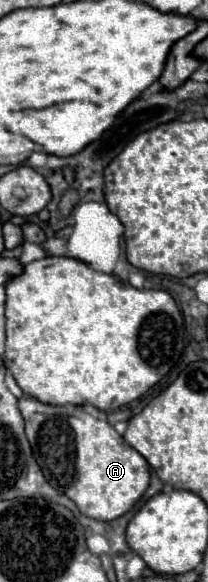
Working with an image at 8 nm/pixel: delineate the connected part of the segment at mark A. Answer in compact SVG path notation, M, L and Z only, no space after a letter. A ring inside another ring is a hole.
M20 397L18 409L26 421L26 437L34 459L46 481L70 497L82 515L98 521L118 519L128 513L148 489L148 461L132 449L108 421L96 419L72 405L56 407L30 397Z

